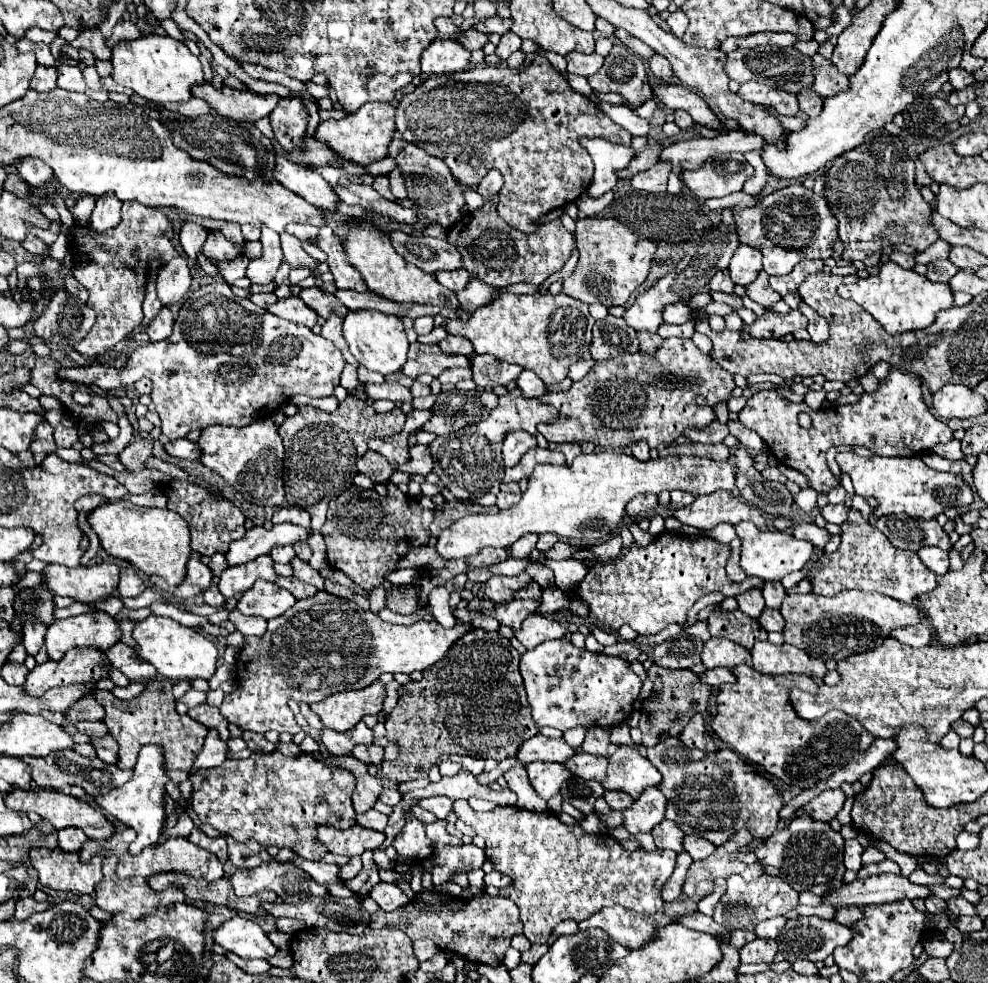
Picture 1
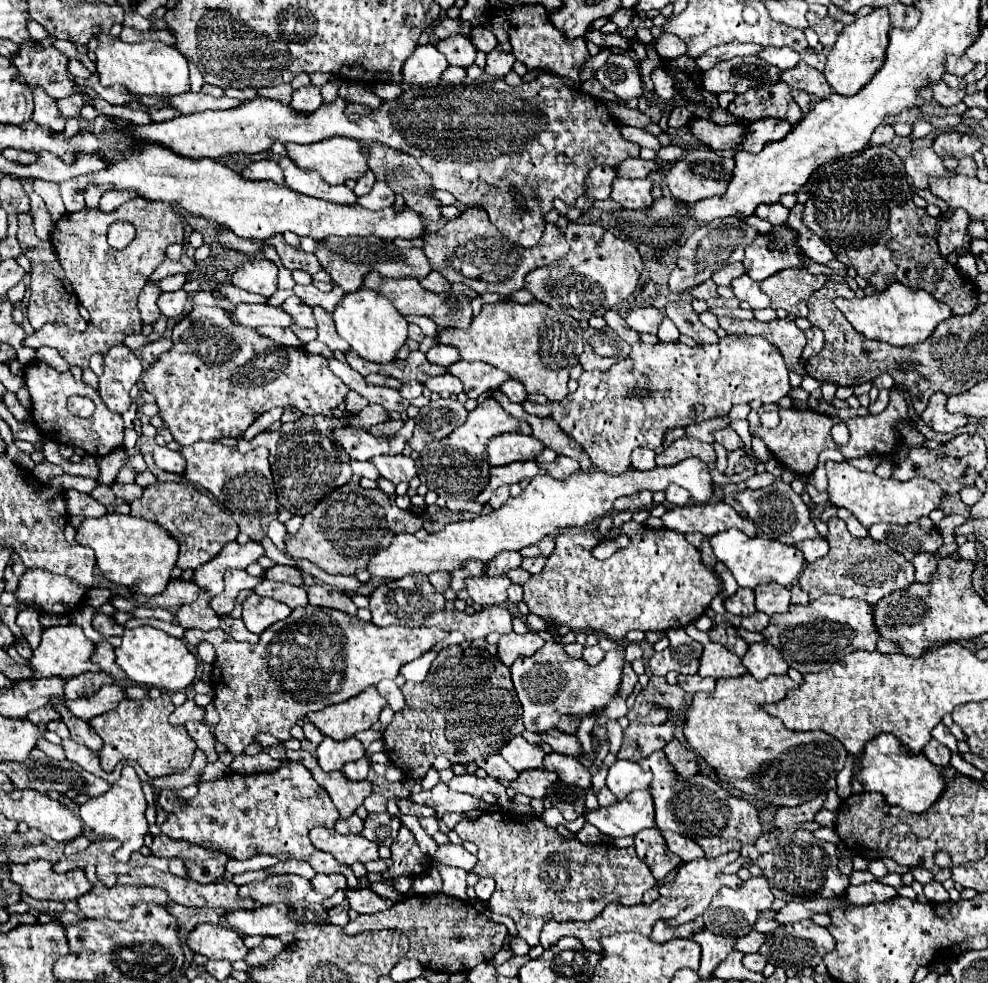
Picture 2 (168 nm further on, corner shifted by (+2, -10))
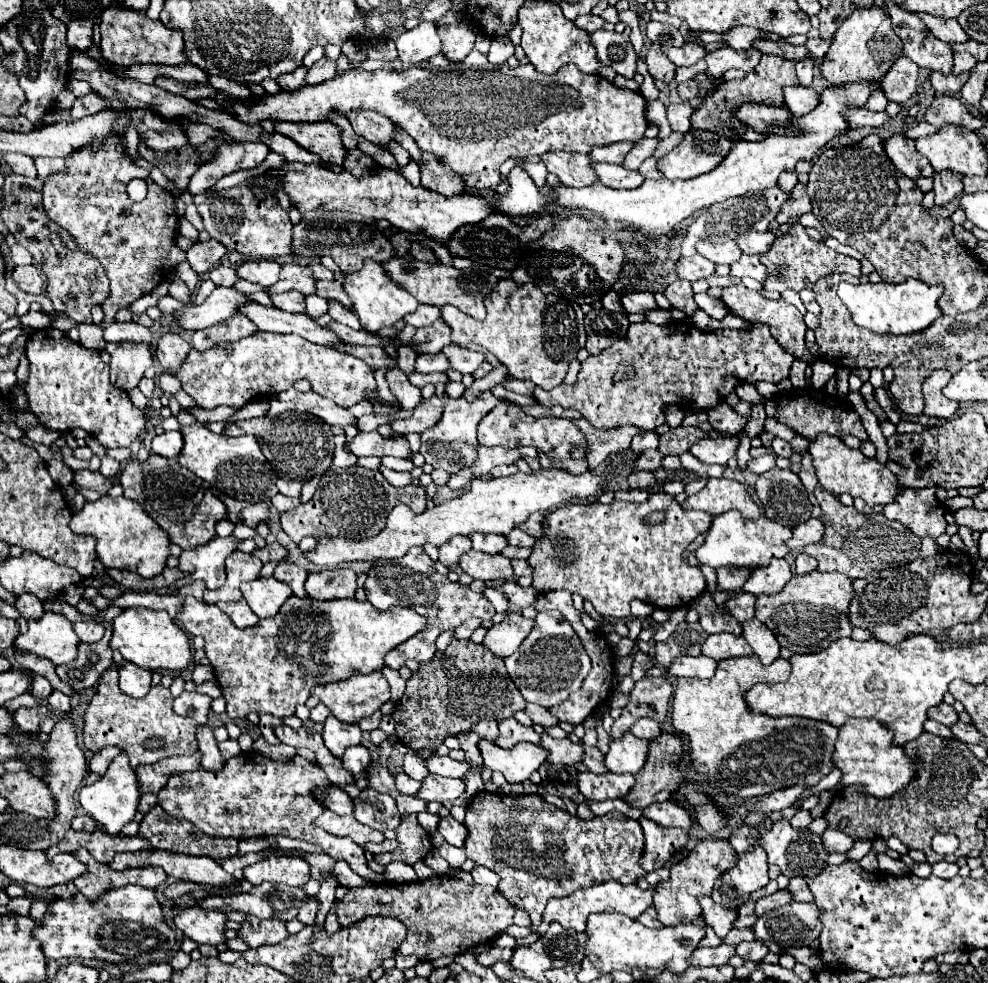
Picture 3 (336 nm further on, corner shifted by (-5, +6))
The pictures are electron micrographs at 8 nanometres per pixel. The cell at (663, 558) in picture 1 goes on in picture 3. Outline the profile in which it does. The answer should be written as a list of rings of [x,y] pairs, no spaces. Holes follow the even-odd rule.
[[[660,490],[650,492],[648,500],[642,504],[620,502],[620,500],[614,500],[612,504],[602,504],[602,502],[566,504],[544,516],[542,536],[536,538],[536,544],[532,546],[532,554],[528,558],[528,564],[534,568],[532,586],[538,592],[568,590],[570,594],[580,594],[604,618],[628,618],[630,600],[634,598],[662,610],[686,606],[692,598],[696,598],[706,590],[706,578],[700,572],[700,568],[682,562],[682,552],[696,536],[708,530],[710,524],[712,524],[710,514],[688,512],[676,502],[674,494],[666,494]],[[654,510],[664,510],[666,522],[660,526],[646,526],[644,516]]]

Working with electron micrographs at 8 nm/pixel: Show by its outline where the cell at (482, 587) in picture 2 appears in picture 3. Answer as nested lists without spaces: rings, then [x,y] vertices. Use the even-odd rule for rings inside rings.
[[[478,550],[460,556],[460,568],[476,580],[512,580],[512,564],[500,554],[484,554]]]

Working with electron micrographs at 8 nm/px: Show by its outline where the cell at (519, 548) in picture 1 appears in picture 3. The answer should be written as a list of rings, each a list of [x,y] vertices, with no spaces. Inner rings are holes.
[[[472,532],[468,536],[472,540],[472,548],[486,552],[486,554],[500,554],[502,548],[508,546],[506,538],[502,538],[500,534],[480,534],[480,532]]]

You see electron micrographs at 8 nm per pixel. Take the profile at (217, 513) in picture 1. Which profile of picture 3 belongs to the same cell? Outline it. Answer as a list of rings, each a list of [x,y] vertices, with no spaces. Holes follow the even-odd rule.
[[[156,454],[140,464],[136,462],[138,460],[126,462],[120,472],[124,496],[138,502],[146,514],[168,534],[172,544],[178,544],[180,548],[196,548],[216,536],[214,524],[226,518],[226,508],[210,490],[202,488],[202,480],[198,476],[186,472],[186,468],[182,468],[176,460]]]

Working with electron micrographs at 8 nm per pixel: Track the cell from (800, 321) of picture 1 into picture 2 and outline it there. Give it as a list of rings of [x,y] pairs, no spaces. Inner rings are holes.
[[[719,318],[719,326],[731,336],[761,336],[771,344],[777,344],[787,368],[801,370],[799,368],[799,356],[807,344],[807,338],[803,330],[795,326],[789,318],[777,318],[773,322],[757,322],[757,320],[735,320],[735,318]]]

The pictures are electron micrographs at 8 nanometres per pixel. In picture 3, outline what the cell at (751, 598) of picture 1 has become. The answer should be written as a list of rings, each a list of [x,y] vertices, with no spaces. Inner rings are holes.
[[[718,568],[718,588],[724,592],[740,592],[744,580],[748,580],[748,568]]]

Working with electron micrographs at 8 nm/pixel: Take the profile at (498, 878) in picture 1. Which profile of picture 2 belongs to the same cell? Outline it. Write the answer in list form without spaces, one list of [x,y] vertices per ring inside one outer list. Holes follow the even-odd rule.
[[[481,878],[481,880],[475,884],[475,894],[477,894],[479,900],[483,900],[483,902],[487,902],[487,900],[491,898],[493,890],[495,890],[495,880],[493,880],[493,878]]]

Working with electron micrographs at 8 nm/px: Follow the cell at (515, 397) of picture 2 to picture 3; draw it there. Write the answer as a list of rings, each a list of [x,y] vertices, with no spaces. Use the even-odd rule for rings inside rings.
[[[498,364],[498,366],[494,366],[494,368],[492,368],[484,378],[474,380],[474,382],[472,382],[472,386],[468,386],[468,388],[464,390],[462,398],[472,400],[476,394],[480,394],[480,392],[484,392],[484,390],[490,390],[492,386],[498,386],[498,384],[500,384],[500,382],[504,382],[506,378],[508,378],[508,372],[506,372],[504,364]]]

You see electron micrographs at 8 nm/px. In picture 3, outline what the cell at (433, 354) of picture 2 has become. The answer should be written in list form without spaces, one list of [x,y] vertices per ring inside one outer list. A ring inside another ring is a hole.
[[[438,318],[432,326],[426,328],[418,328],[410,346],[414,352],[418,354],[436,354],[440,352],[444,346],[450,344],[450,328],[444,324],[442,318]]]

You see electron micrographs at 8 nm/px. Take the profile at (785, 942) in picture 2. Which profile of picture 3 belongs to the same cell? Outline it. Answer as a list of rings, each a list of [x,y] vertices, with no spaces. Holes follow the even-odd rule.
[[[790,902],[786,906],[766,910],[754,924],[754,934],[760,940],[776,942],[778,946],[812,946],[820,936],[820,910],[816,904]]]

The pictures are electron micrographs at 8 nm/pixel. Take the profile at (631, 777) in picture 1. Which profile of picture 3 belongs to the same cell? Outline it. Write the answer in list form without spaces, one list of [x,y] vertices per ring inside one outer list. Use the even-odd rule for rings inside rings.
[[[626,732],[620,740],[610,742],[610,750],[604,758],[604,764],[610,772],[630,772],[636,774],[646,760],[648,742],[636,738],[632,732]]]

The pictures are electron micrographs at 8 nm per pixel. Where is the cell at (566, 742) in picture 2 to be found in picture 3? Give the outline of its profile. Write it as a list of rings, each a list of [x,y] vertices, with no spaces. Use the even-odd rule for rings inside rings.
[[[532,702],[526,704],[524,712],[532,718],[534,724],[540,724],[540,726],[556,726],[558,724],[558,720],[546,708],[540,708],[538,704],[532,704]]]

